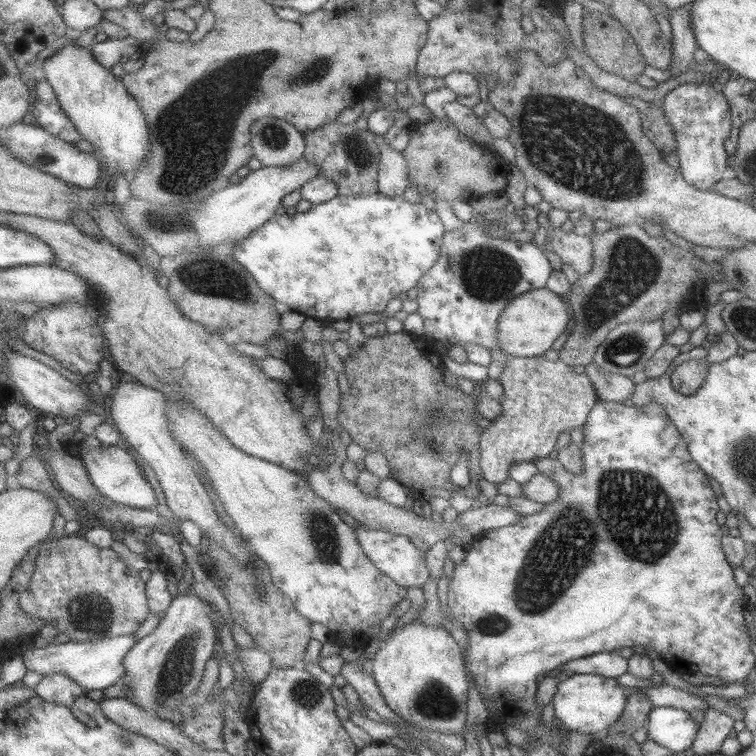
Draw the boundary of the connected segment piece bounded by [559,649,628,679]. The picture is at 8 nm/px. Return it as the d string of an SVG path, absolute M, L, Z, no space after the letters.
M618 650L611 652L597 652L585 658L575 658L571 662L561 664L561 671L574 674L595 674L604 678L613 678L627 672L627 662L621 658Z

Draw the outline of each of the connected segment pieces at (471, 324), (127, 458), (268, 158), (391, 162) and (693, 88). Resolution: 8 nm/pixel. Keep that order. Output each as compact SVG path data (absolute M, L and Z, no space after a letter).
M483 220L480 222L465 222L461 225L461 229L444 232L439 257L437 257L432 268L421 277L420 285L417 287L418 297L416 298L420 305L418 313L422 318L425 334L431 336L433 341L441 340L441 342L451 345L471 343L472 345L478 344L479 346L484 346L487 349L500 349L498 348L498 344L496 344L496 320L501 310L503 310L513 298L517 298L519 295L529 292L529 290L537 290L539 288L545 288L546 286L547 277L551 274L552 269L541 248L535 247L535 245L528 242L513 241L513 239L508 238L489 237L482 224Z
M102 446L100 449L82 450L81 459L85 463L93 484L112 502L129 505L138 509L151 509L157 506L157 494L153 486L147 481L143 469L133 458L133 453L125 446Z
M267 116L252 124L255 158L265 167L292 166L307 152L305 135L283 118Z
M381 134L377 136L377 144L381 147L378 192L393 199L402 197L410 186L410 175L406 172L407 159L403 152L397 152L385 144Z
M687 82L669 90L659 101L662 116L674 132L679 174L687 185L701 191L709 190L721 180L724 170L728 168L723 142L729 136L731 123L724 93L716 92L709 82Z

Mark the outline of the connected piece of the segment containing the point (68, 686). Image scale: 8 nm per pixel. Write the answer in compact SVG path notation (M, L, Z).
M63 673L45 675L35 687L36 695L47 702L73 705L75 699L86 695L87 690L83 689L78 682Z

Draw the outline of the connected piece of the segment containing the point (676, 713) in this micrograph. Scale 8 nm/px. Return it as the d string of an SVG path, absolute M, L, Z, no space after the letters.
M665 706L652 708L645 727L651 741L671 752L683 752L690 748L698 729L689 713Z

